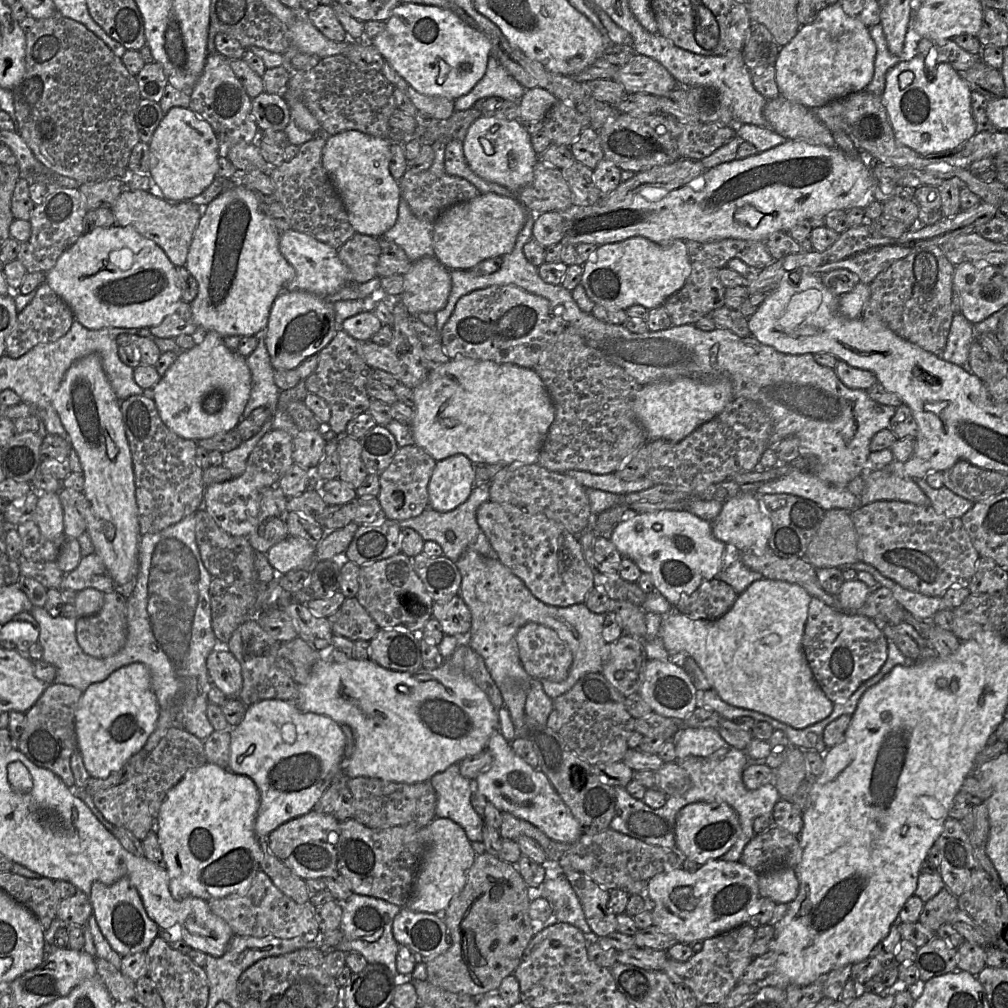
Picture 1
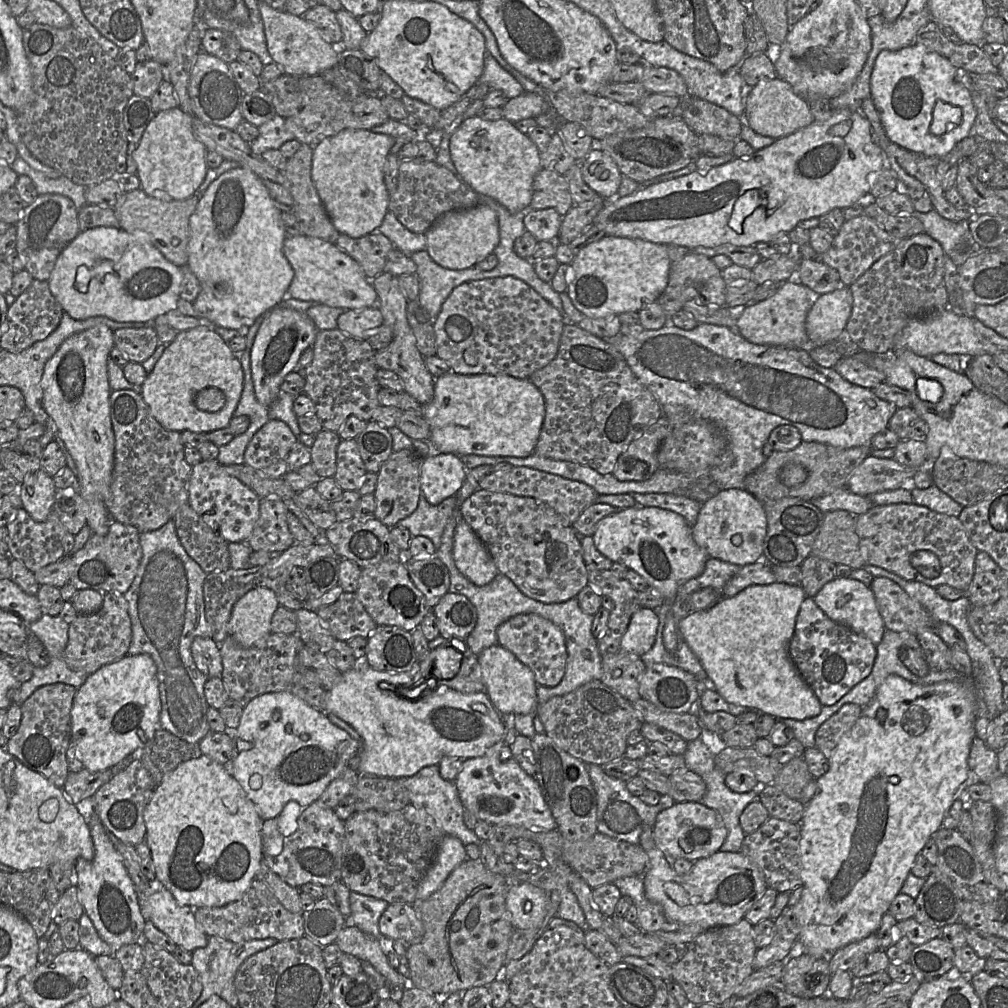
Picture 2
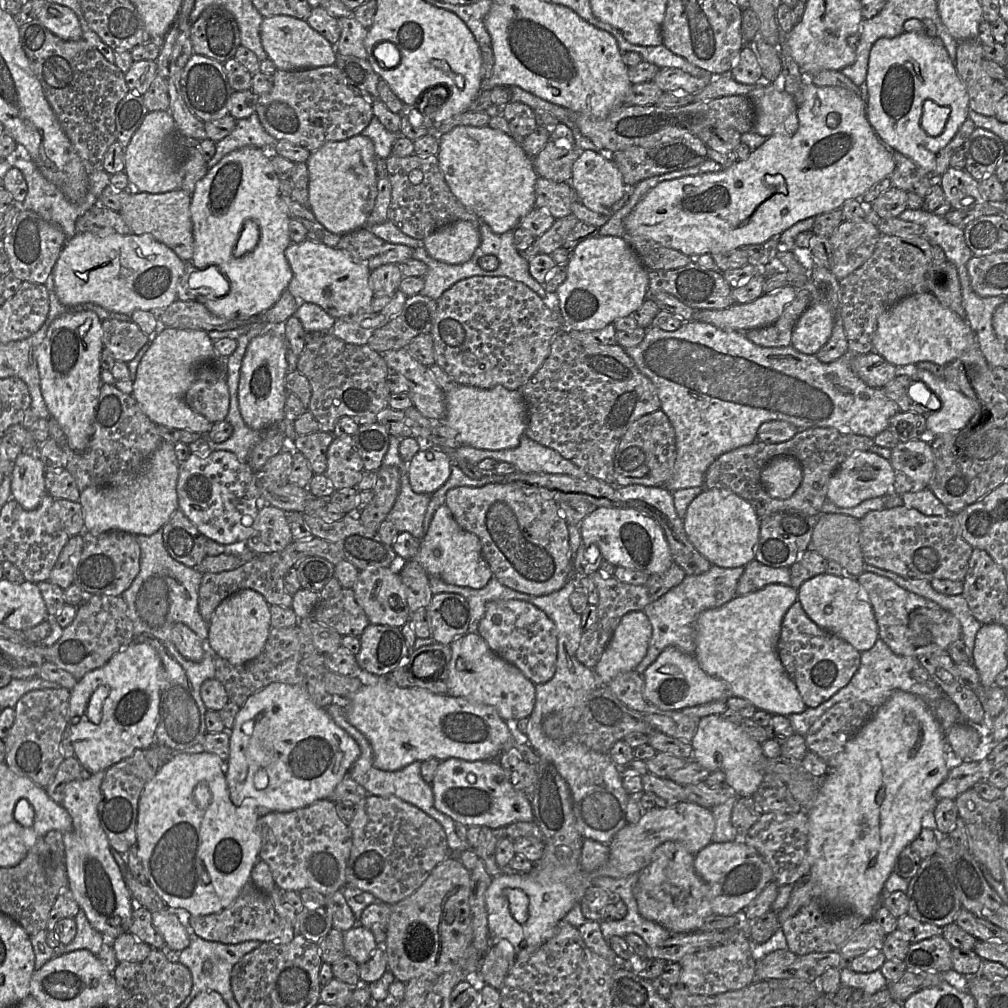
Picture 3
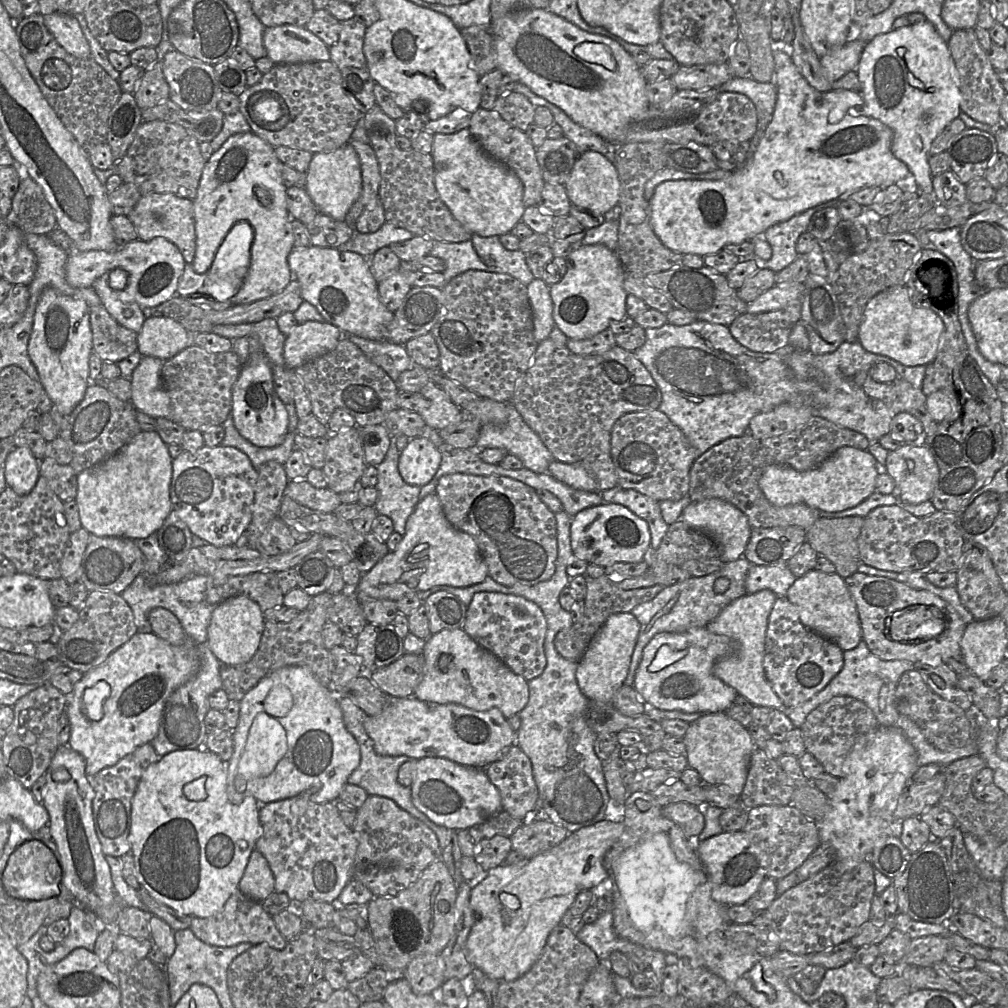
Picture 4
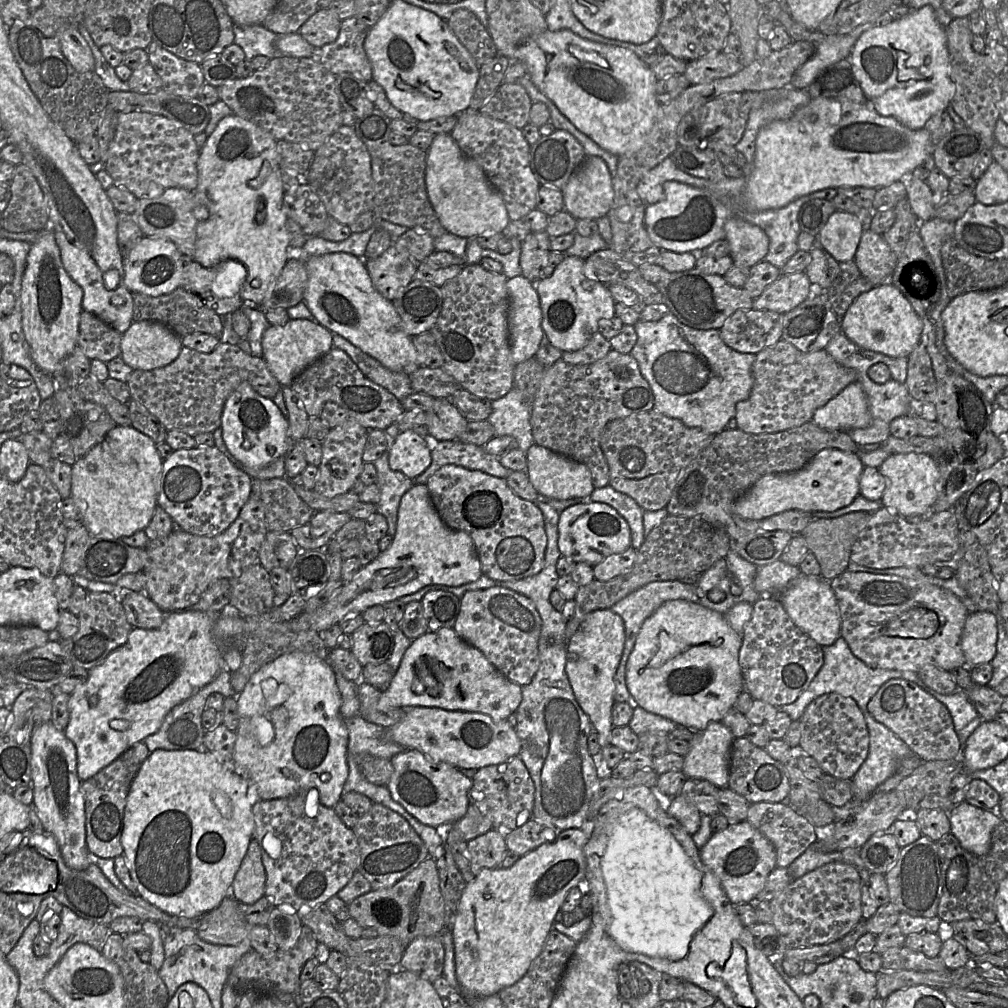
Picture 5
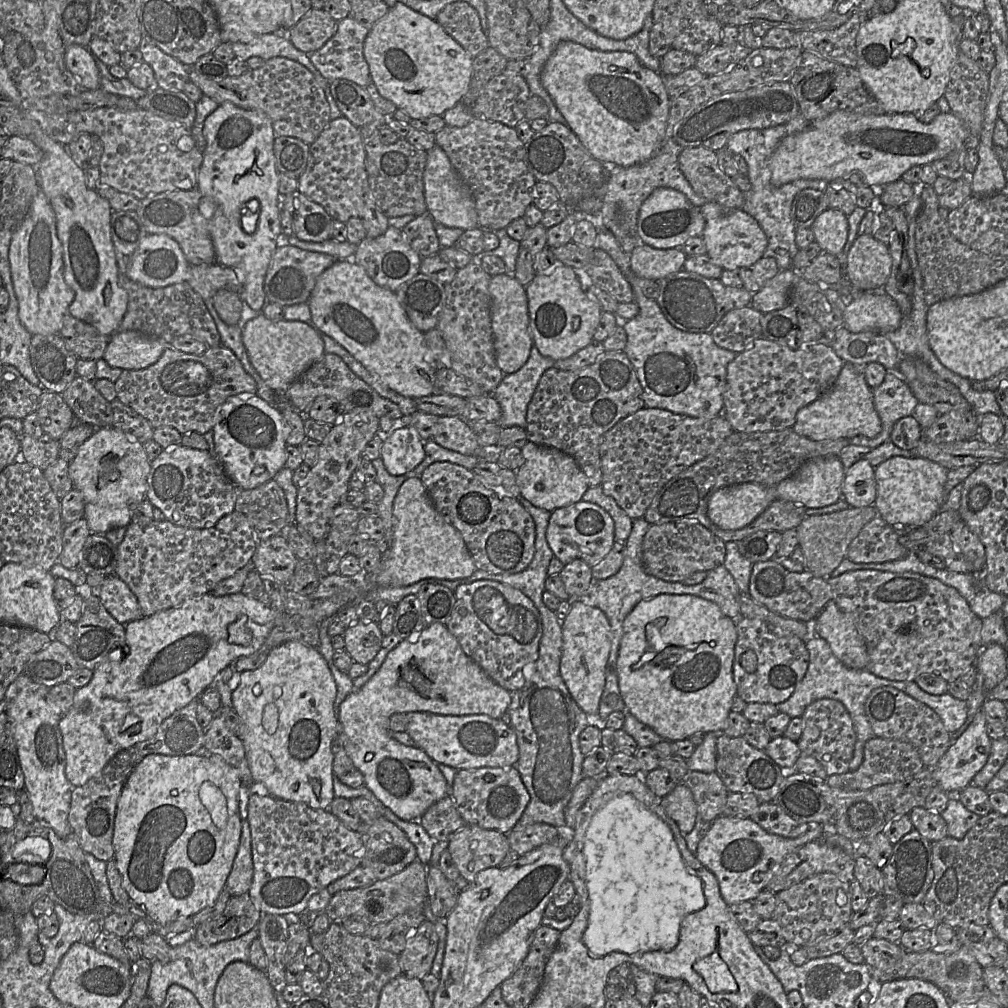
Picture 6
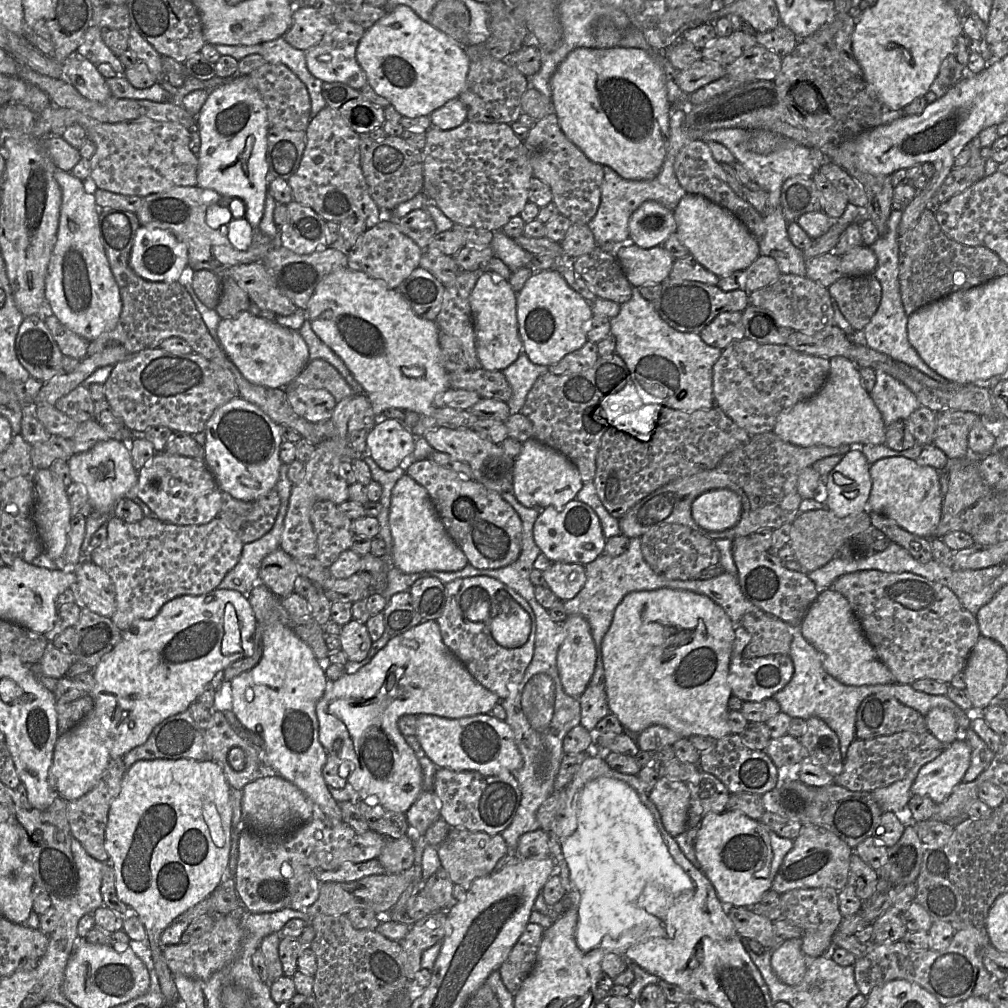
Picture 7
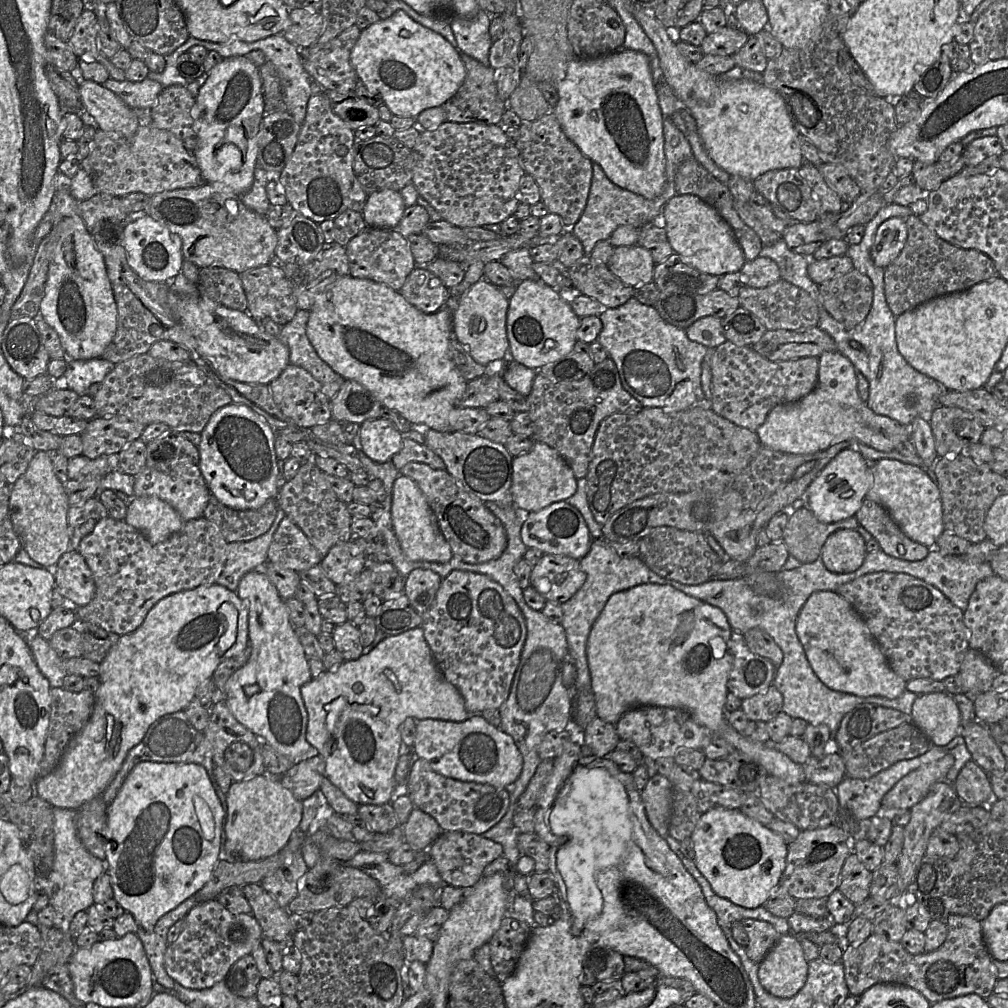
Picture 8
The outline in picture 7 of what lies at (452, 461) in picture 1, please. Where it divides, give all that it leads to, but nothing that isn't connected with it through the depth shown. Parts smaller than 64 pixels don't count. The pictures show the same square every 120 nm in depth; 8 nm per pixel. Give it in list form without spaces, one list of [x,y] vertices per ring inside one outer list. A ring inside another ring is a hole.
[[[379,419],[367,435],[369,455],[386,471],[394,470],[406,459],[410,458],[415,449],[416,437],[395,419]]]

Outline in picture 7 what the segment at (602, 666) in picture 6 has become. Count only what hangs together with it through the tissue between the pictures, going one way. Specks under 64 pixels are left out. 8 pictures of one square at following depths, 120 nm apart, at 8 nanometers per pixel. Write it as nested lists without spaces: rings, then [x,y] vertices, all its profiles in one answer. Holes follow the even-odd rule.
[[[569,615],[562,623],[566,630],[564,639],[557,653],[557,667],[564,691],[576,699],[583,694],[595,671],[597,652],[587,620],[581,615]]]

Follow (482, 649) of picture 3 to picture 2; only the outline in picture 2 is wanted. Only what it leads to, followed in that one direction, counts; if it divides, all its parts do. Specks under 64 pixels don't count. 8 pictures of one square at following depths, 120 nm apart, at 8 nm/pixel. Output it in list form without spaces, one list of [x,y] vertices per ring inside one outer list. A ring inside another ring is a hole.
[[[493,645],[477,655],[485,684],[485,693],[496,711],[501,715],[527,715],[536,712],[537,683],[532,671],[522,664],[511,652],[500,645]]]

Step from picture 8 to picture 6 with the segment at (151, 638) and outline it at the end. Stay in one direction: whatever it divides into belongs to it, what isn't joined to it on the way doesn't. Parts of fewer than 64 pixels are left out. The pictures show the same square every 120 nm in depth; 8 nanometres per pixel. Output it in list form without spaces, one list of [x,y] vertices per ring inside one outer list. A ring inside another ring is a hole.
[[[242,592],[225,596],[214,596],[212,593],[197,595],[186,599],[178,606],[161,610],[153,615],[127,623],[125,625],[126,649],[123,652],[111,652],[105,660],[97,665],[93,670],[90,682],[76,689],[72,707],[60,720],[59,728],[65,752],[65,774],[71,785],[73,787],[84,785],[99,773],[107,762],[119,751],[150,738],[156,733],[163,720],[171,716],[176,710],[183,708],[194,699],[199,698],[200,701],[200,696],[211,685],[215,676],[238,658],[247,657],[255,653],[263,645],[274,626],[275,612],[270,605],[263,604],[259,599],[252,598]]]

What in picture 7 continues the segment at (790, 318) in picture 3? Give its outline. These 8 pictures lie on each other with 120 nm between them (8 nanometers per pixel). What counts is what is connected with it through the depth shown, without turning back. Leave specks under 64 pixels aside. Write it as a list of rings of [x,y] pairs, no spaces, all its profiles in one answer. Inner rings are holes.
[[[740,311],[720,313],[699,335],[707,345],[723,350],[730,343],[745,338],[741,317]]]

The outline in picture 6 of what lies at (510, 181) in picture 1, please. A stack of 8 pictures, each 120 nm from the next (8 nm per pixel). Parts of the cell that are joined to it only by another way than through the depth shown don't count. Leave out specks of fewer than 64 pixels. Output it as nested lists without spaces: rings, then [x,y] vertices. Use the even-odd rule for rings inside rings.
[[[434,145],[428,151],[423,183],[427,213],[429,213],[435,223],[450,228],[459,228],[464,231],[480,228],[471,192],[454,171],[446,153],[438,145]]]

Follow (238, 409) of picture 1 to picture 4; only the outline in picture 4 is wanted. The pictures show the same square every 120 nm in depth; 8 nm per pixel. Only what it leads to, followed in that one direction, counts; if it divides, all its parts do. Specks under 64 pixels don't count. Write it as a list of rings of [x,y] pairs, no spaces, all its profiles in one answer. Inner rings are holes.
[[[151,356],[142,357],[131,379],[131,403],[146,415],[170,420],[171,400],[161,378],[164,362]]]

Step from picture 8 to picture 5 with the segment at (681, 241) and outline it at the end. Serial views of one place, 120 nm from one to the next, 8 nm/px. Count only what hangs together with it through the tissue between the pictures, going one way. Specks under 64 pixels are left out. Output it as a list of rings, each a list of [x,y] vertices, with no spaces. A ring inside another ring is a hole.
[[[732,216],[726,221],[724,231],[734,266],[751,267],[765,260],[769,251],[769,237],[760,227]]]

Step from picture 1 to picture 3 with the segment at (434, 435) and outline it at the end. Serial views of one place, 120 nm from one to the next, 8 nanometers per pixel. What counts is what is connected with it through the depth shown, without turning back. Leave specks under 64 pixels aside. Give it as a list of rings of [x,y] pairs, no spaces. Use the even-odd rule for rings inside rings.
[[[459,385],[446,393],[446,414],[442,421],[456,432],[461,445],[486,450],[512,449],[525,434],[527,407],[519,389],[510,390],[502,385],[489,389]]]

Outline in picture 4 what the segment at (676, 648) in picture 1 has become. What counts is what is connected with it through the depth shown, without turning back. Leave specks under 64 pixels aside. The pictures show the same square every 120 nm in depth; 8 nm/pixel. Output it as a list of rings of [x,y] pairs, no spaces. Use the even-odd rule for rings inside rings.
[[[766,589],[746,594],[726,606],[706,627],[714,634],[729,637],[736,644],[736,652],[715,662],[714,676],[734,688],[740,696],[744,696],[754,706],[765,706],[773,710],[784,711],[786,706],[774,692],[763,668],[768,619],[776,599],[777,595]]]

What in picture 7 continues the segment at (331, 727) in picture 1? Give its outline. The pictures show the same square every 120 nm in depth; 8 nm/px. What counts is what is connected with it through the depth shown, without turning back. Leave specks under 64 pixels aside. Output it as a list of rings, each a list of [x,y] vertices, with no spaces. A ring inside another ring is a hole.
[[[261,582],[255,584],[247,594],[263,641],[263,654],[256,666],[231,680],[232,712],[241,724],[257,733],[264,741],[261,764],[266,773],[279,775],[297,786],[313,803],[313,817],[323,814],[330,820],[342,820],[338,802],[332,797],[322,776],[322,768],[327,762],[327,753],[319,741],[319,723],[316,704],[322,698],[328,678],[320,661],[312,649],[295,632],[280,621],[276,607],[276,596]]]

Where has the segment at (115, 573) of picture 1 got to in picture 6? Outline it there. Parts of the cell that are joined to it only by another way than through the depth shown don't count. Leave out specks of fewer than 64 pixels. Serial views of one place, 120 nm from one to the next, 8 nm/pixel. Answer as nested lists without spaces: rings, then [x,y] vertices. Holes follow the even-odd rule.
[[[41,189],[33,198],[27,216],[13,231],[9,262],[19,319],[24,327],[31,335],[59,334],[75,293],[64,280],[63,248],[57,235],[55,214]]]

